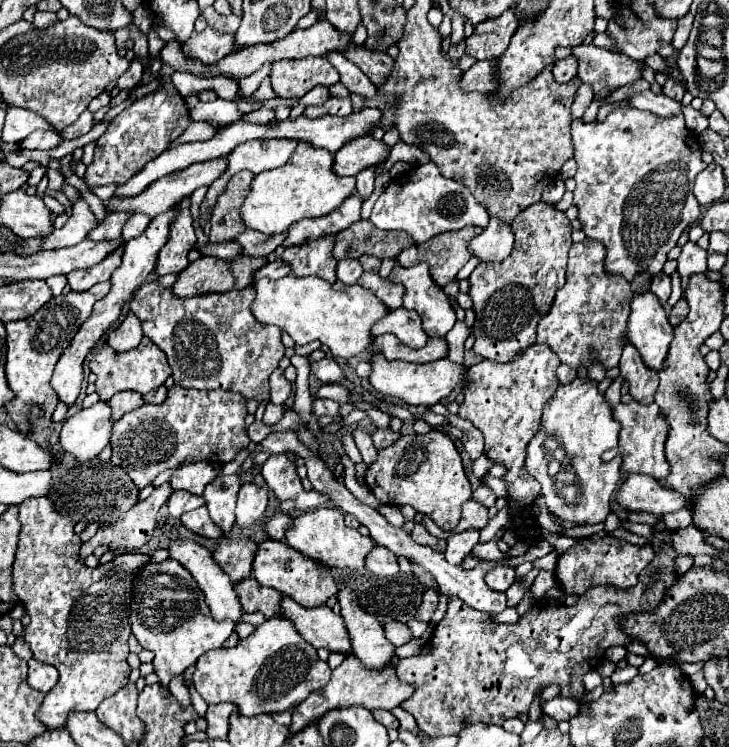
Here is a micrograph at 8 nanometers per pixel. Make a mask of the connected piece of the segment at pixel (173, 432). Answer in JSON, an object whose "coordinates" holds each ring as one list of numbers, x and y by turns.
{"coordinates":[[174,384,162,404,144,404,114,424,112,462,126,470,136,488,152,484,160,472,180,464,228,464,250,444,244,428,246,414,246,400,238,392,186,390]]}

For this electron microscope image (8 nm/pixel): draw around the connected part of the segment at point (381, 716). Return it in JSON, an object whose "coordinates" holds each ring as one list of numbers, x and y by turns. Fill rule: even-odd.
{"coordinates":[[374,710,372,712,374,714,374,718,380,722,380,724,384,724,386,728,398,728,400,724,398,724,398,720,392,716,392,712,388,712,388,710]]}

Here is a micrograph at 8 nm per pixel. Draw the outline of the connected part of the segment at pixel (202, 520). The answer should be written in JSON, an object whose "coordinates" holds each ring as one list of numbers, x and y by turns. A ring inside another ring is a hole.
{"coordinates":[[202,506,202,508,196,508,192,512,186,512,182,518,180,518,182,526,186,526,190,532,194,534,200,534,204,538,218,538,222,532,220,528,212,522,212,518,208,516,208,508]]}

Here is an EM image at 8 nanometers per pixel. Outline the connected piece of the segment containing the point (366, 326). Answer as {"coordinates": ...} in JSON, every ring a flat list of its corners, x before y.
{"coordinates":[[290,274,280,280,262,278,256,280,252,286,256,290,252,314,260,324,274,324,280,330,288,332,296,346,306,346,318,340,330,348,334,358,354,358,362,350,366,350,372,340,372,324,388,314,384,304,380,304,380,300,376,300,374,294,370,294,370,290,362,288,360,284,330,284,318,276,298,278]]}

